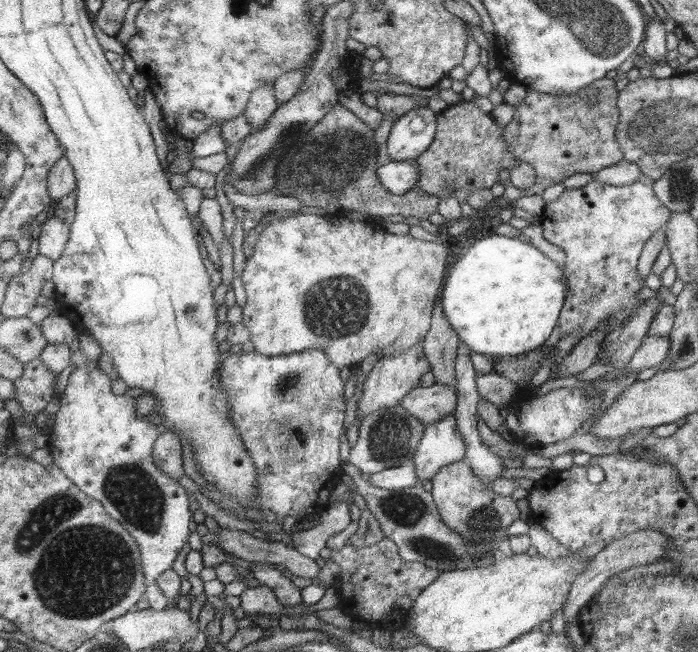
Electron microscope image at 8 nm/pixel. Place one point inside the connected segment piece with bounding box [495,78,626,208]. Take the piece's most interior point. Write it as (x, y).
(555, 134)

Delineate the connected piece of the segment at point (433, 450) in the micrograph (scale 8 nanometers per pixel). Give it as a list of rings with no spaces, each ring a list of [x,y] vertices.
[[[448,415],[428,425],[419,440],[418,450],[413,456],[417,479],[431,480],[440,468],[465,460],[466,439],[459,432],[455,416]]]

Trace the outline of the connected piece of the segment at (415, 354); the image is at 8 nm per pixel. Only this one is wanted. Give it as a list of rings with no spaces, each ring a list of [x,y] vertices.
[[[422,343],[408,351],[386,355],[365,376],[362,386],[361,400],[358,400],[357,412],[362,419],[367,414],[376,412],[378,408],[396,406],[416,387],[420,386],[420,378],[431,370],[431,362],[428,362]]]

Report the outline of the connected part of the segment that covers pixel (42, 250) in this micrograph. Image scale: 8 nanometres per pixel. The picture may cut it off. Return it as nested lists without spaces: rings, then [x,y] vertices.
[[[51,213],[42,224],[40,238],[38,238],[39,254],[50,258],[53,262],[58,261],[66,251],[70,239],[70,226]]]

